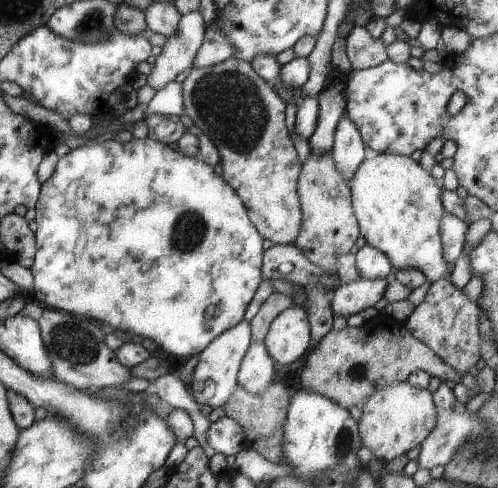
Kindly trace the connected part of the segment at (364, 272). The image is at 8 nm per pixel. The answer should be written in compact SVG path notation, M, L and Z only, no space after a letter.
M365 244L354 255L355 272L359 272L359 279L379 279L392 275L394 272L391 262L383 252Z

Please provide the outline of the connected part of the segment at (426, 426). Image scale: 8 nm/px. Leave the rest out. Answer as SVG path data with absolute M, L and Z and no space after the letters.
M406 381L375 390L359 408L361 416L356 423L361 447L369 448L375 459L382 462L389 462L415 448L435 424L435 406L431 392L426 389L417 390Z

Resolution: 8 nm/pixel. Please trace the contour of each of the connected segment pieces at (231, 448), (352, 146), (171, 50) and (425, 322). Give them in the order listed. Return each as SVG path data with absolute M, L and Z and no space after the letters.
M228 417L219 418L209 424L205 432L205 442L215 451L227 455L237 455L243 449L245 434L243 426Z
M346 112L336 123L330 152L337 172L346 183L351 180L357 166L369 154L359 137L355 124L348 118Z
M191 11L179 18L175 32L161 46L161 53L147 74L147 85L154 91L161 90L167 82L193 65L193 58L201 47L207 26L201 14Z
M439 278L431 283L425 298L407 316L404 322L407 331L425 344L443 364L453 368L457 373L467 374L472 366L475 366L479 355L479 308L476 302L469 300L463 290L457 290L450 280Z

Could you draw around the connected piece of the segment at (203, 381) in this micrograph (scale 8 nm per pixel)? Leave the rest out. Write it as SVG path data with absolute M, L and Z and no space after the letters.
M239 320L232 328L223 330L203 351L197 356L197 364L194 367L190 381L190 396L200 407L222 408L229 400L229 396L236 390L235 382L239 371L241 360L250 344L250 323Z

